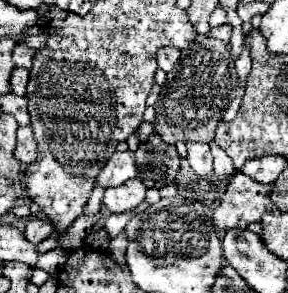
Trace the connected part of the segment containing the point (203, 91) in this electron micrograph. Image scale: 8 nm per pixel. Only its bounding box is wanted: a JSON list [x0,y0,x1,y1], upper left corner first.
[155,34,237,144]

